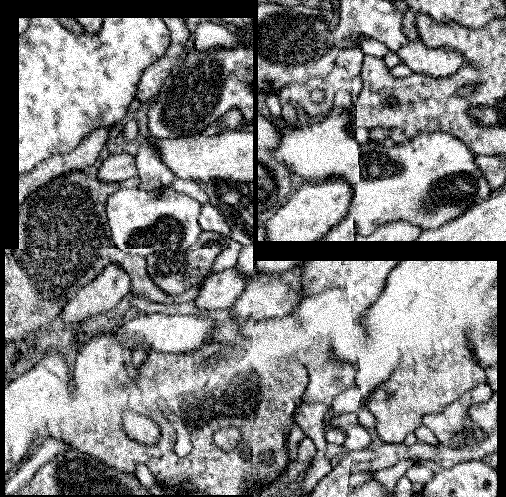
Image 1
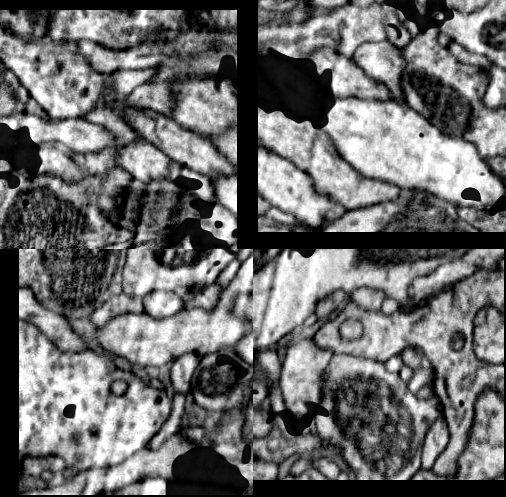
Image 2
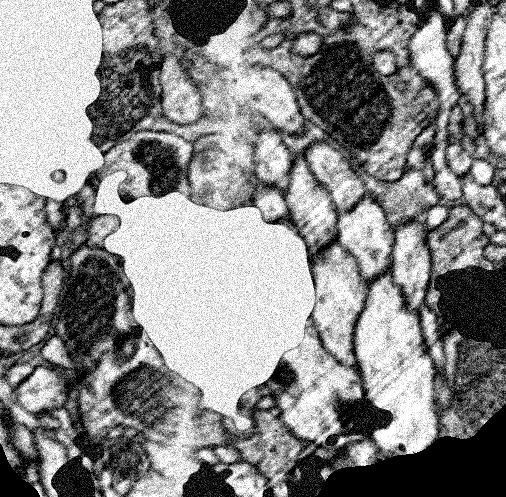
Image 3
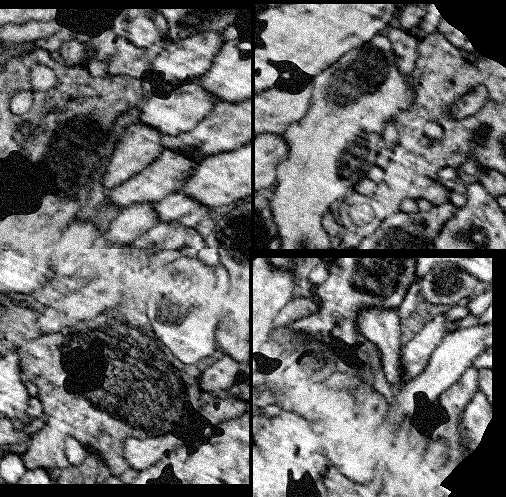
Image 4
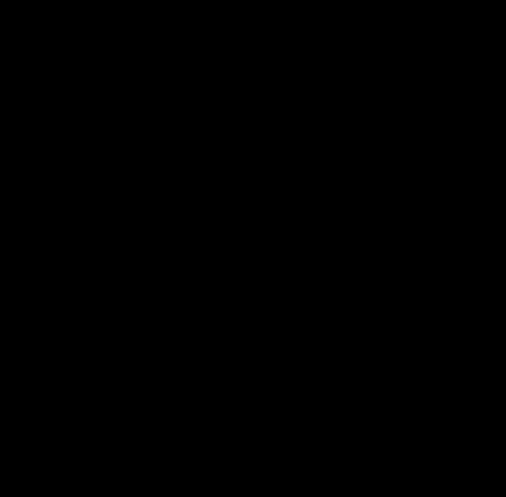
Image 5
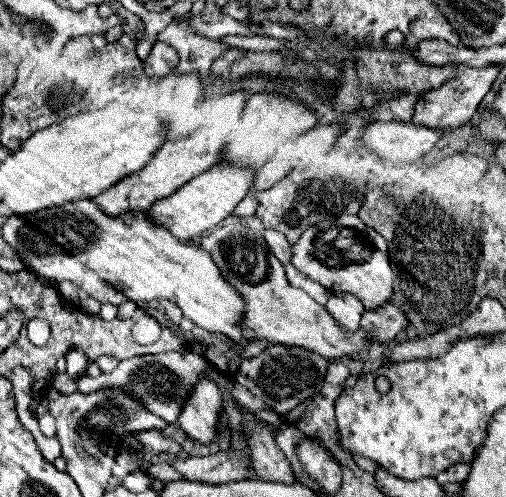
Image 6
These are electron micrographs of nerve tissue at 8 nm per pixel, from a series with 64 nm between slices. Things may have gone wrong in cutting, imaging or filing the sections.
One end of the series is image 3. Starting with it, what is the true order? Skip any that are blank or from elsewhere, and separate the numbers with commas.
3, 1, 4, 6, 2

